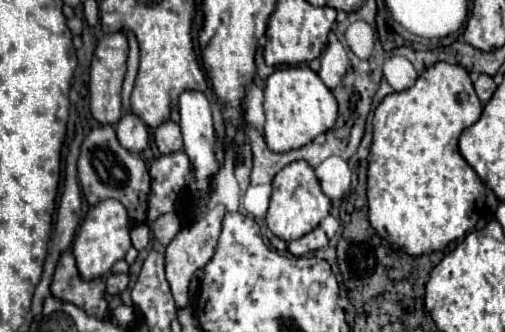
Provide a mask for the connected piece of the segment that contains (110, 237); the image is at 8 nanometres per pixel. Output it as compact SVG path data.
M101 200L93 208L89 208L87 216L83 218L83 228L79 226L77 236L73 240L71 252L77 260L77 268L81 278L91 280L95 276L103 276L111 270L111 266L125 256L125 252L131 248L131 236L129 236L129 216L125 212L125 206L119 200Z

